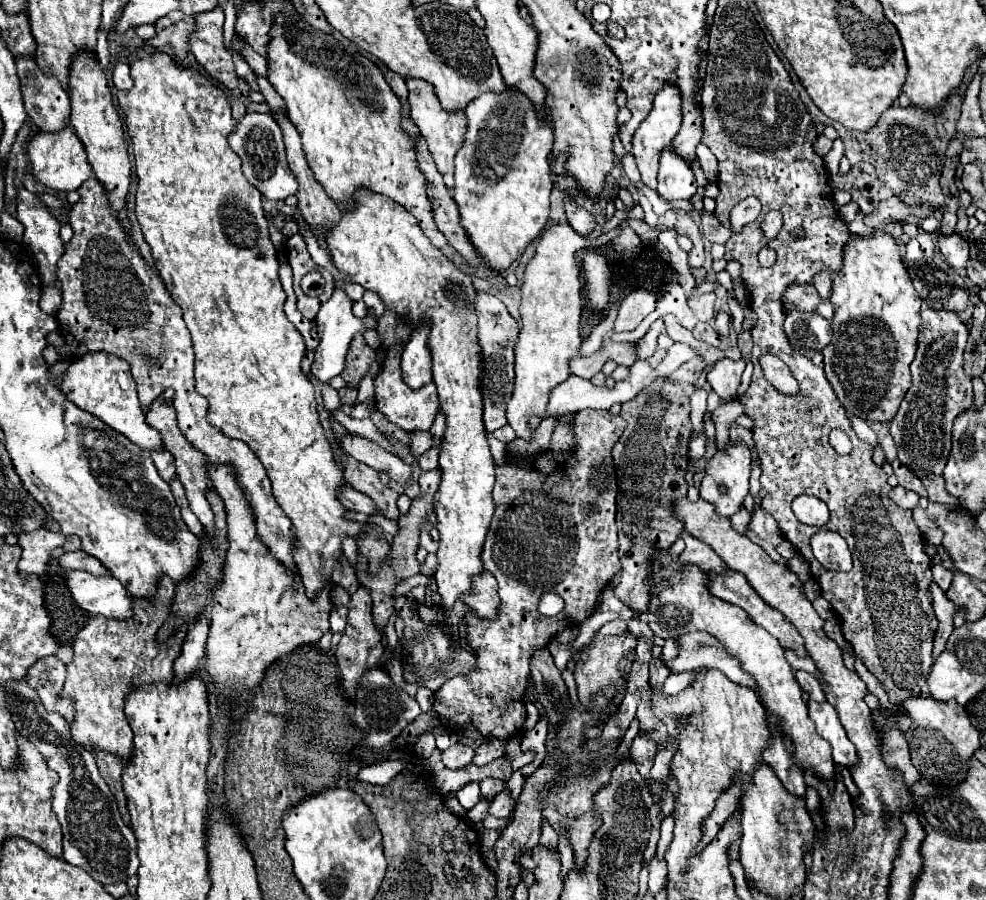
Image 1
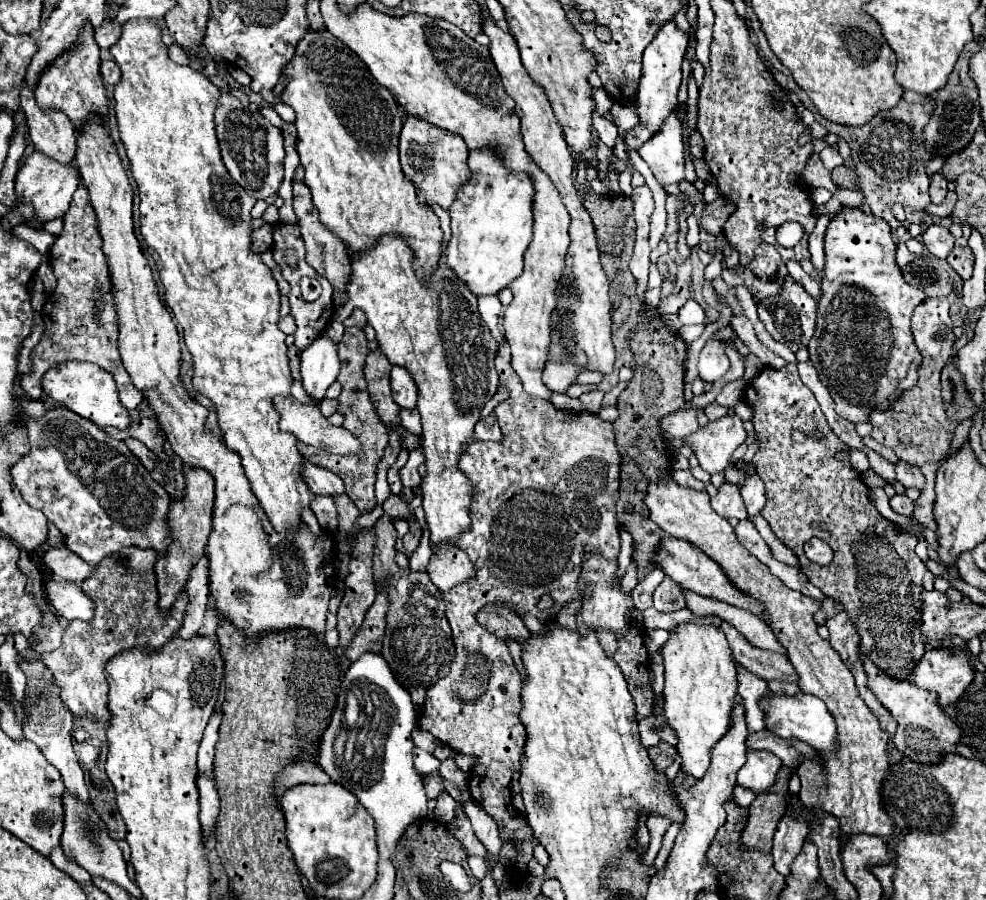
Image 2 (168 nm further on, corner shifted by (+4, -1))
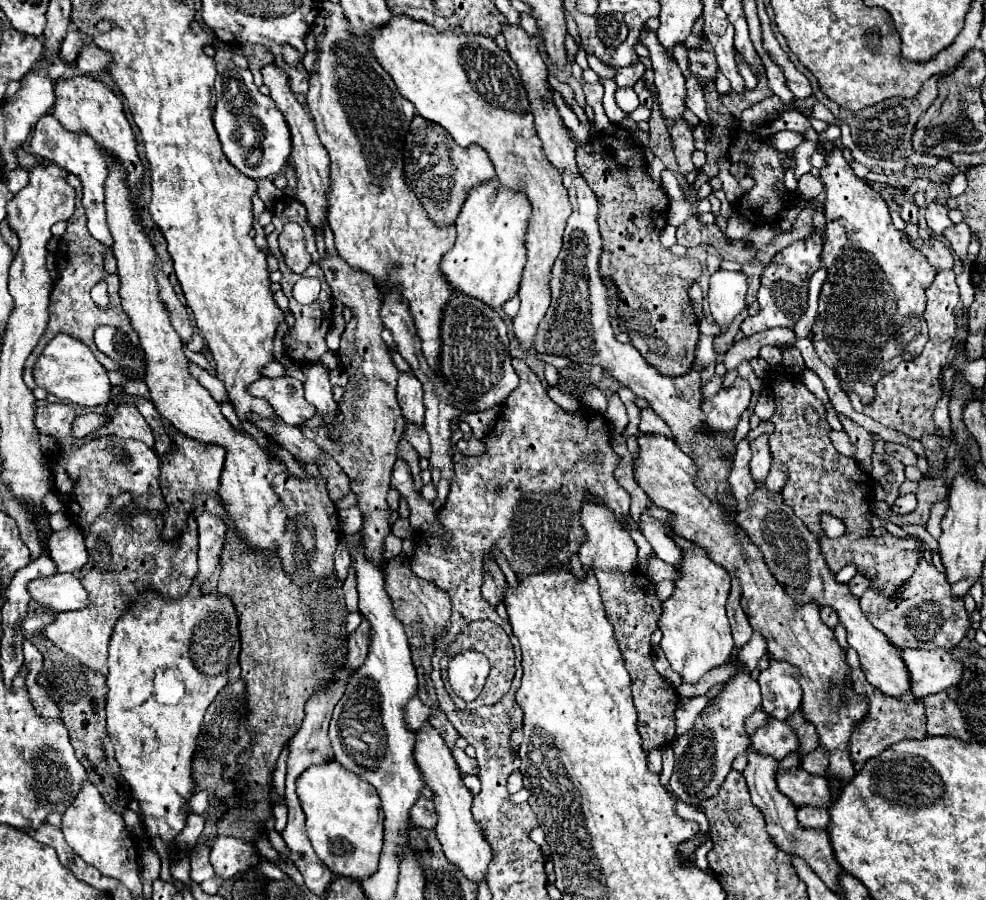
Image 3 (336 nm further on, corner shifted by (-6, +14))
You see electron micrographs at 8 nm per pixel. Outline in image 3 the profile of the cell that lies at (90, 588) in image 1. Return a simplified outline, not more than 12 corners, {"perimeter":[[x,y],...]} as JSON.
{"perimeter":[[70,572],[32,580],[28,592],[54,612],[90,604]]}

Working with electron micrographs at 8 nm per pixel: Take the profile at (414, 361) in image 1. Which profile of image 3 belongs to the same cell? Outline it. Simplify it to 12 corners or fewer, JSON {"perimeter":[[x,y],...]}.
{"perimeter":[[412,372],[396,390],[404,418],[424,424],[424,392]]}

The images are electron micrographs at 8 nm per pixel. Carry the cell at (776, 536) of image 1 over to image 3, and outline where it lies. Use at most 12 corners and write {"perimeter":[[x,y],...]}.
{"perimeter":[[762,434],[750,444],[750,474],[754,482],[764,482],[772,452],[768,436]]}

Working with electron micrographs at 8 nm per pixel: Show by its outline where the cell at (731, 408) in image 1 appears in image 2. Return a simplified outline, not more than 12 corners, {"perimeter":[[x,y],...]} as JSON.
{"perimeter":[[730,381],[718,393],[716,403],[732,407],[742,399],[744,381]]}

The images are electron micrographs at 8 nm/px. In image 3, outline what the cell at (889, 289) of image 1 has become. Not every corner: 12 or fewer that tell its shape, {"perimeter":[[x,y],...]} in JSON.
{"perimeter":[[840,148],[826,158],[812,342],[864,374],[928,342],[936,270]]}

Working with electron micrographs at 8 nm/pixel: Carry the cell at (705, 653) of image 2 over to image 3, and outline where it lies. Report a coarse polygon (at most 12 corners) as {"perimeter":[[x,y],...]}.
{"perimeter":[[680,536],[660,646],[698,684],[734,652],[730,574]]}

